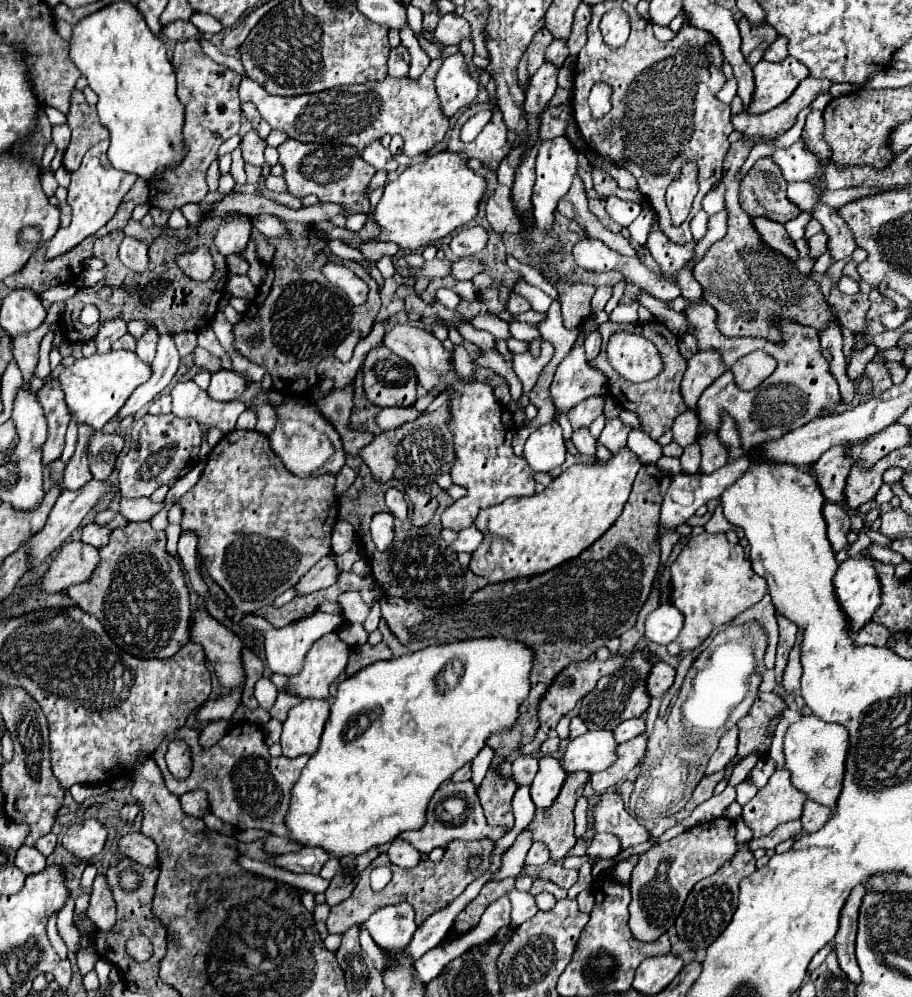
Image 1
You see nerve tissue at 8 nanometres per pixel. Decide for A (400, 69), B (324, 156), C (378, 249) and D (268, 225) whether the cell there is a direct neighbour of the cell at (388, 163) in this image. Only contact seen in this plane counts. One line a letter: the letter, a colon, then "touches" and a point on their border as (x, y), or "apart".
A: apart
B: touches (367, 162)
C: apart
D: apart

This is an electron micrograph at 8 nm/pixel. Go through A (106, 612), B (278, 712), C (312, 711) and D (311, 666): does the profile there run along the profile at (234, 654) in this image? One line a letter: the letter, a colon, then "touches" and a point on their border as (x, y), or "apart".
A: touches (188, 625)
B: apart
C: apart
D: apart

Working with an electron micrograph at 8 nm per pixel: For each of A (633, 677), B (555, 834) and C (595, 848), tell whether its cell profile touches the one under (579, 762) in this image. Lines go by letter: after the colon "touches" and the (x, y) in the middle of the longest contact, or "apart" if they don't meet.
A: touches (600, 729)
B: touches (580, 771)
C: apart

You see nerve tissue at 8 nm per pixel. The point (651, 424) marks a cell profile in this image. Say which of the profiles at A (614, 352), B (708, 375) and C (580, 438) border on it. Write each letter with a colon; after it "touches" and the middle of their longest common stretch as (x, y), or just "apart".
A: touches (643, 380)
B: touches (680, 385)
C: apart

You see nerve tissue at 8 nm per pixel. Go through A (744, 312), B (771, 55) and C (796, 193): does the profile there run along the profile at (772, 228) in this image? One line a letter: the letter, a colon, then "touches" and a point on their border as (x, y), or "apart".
A: touches (767, 244)
B: apart
C: apart

